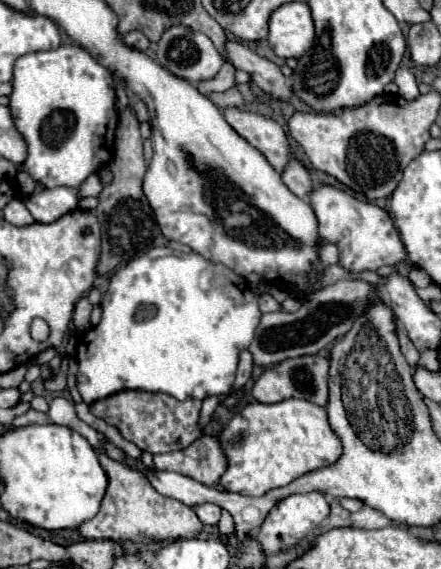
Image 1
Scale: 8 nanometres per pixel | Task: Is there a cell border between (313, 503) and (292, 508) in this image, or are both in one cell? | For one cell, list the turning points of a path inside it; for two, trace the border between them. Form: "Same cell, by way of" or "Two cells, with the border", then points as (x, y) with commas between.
Same cell, by way of (301, 512)

